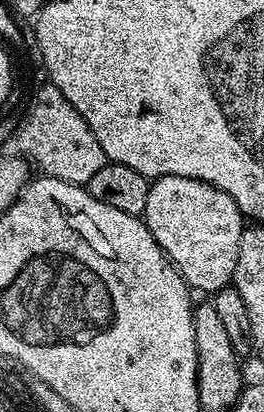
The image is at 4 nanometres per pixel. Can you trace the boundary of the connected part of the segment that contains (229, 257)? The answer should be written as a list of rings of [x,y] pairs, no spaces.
[[[163,175],[151,183],[149,201],[145,201],[141,218],[153,233],[157,245],[161,245],[163,254],[179,270],[179,275],[187,282],[188,288],[196,292],[199,290],[214,293],[234,280],[237,269],[237,249],[241,245],[245,216],[240,211],[237,201],[229,197],[229,193],[217,189],[211,183],[197,181],[193,177]]]

